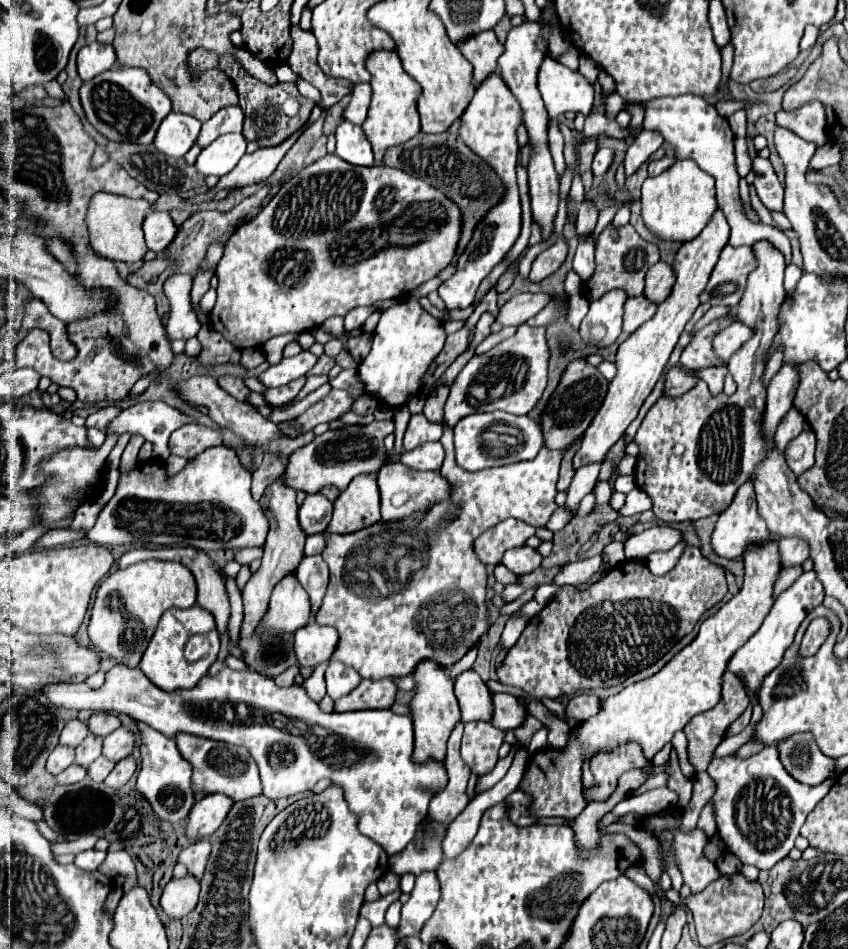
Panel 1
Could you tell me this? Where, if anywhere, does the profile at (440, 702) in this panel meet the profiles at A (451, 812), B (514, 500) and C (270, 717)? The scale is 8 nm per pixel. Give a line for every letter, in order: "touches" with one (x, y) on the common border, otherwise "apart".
A: touches (447, 741)
B: touches (430, 662)
C: touches (413, 747)

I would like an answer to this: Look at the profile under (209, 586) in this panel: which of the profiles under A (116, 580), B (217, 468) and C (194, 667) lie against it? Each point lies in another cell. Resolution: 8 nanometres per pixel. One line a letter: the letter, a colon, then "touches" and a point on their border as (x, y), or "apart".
A: touches (172, 561)
B: touches (173, 545)
C: touches (211, 616)

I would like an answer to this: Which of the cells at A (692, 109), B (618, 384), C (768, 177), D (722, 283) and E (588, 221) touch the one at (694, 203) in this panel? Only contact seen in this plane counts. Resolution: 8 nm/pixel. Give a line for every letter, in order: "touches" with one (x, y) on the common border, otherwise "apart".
A: touches (705, 172)
B: touches (703, 229)
C: apart
D: apart
E: apart

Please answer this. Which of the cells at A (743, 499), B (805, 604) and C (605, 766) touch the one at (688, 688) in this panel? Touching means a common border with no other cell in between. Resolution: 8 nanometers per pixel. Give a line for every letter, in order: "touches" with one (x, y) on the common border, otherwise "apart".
A: touches (756, 544)
B: touches (752, 634)
C: touches (624, 741)

